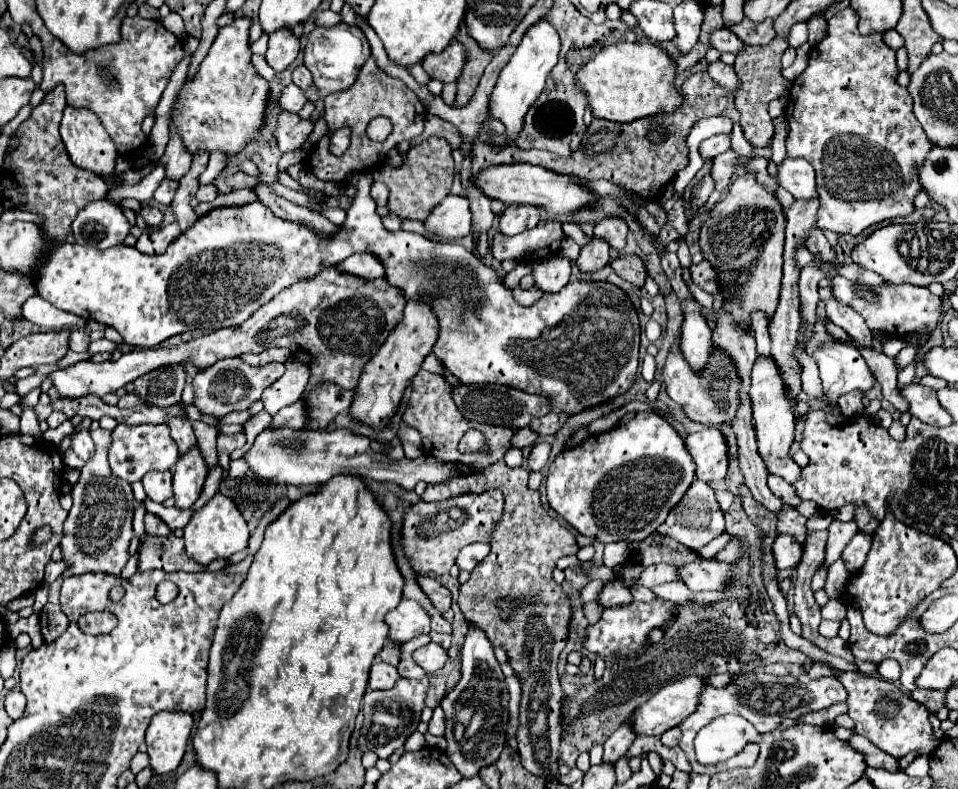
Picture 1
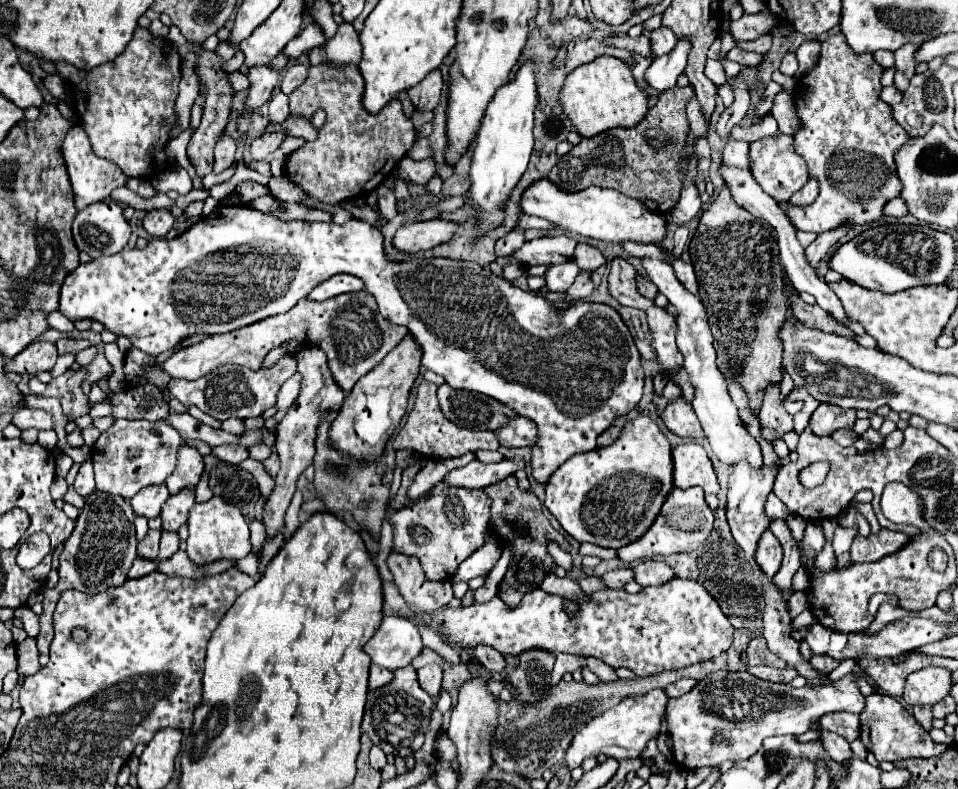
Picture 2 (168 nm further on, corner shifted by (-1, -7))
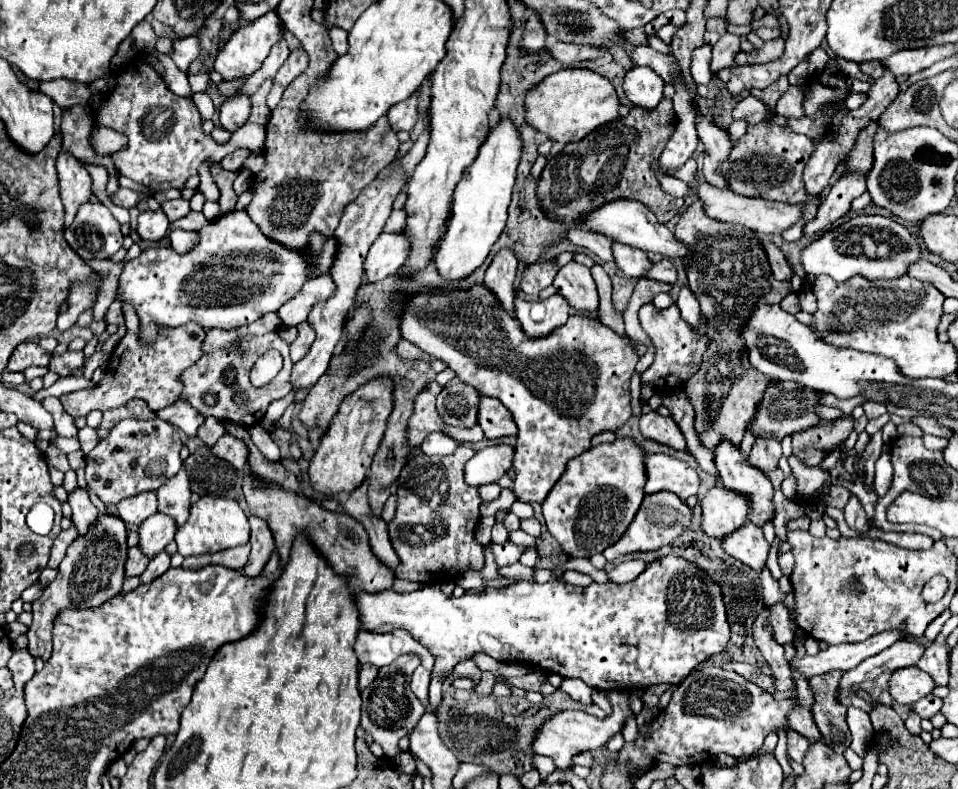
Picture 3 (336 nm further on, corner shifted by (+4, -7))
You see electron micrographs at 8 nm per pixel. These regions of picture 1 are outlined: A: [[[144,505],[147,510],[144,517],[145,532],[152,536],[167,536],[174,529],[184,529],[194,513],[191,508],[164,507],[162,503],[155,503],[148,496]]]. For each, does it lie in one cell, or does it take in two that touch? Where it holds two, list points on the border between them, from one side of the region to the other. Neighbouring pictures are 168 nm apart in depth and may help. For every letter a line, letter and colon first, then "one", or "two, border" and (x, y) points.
A: two, border (147, 512), (153, 512), (172, 529)

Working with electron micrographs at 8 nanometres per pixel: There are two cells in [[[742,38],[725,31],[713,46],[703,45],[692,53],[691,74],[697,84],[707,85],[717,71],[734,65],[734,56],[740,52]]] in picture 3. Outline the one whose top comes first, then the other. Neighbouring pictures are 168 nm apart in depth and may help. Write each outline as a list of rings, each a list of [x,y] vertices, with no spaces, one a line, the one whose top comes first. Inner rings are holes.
[[[725,31],[725,34],[719,37],[717,43],[712,46],[710,66],[712,73],[716,74],[722,68],[734,65],[734,56],[740,52],[741,41],[741,37],[728,31]]]
[[[703,45],[692,53],[691,74],[697,84],[707,85],[714,77],[711,71],[712,46]]]

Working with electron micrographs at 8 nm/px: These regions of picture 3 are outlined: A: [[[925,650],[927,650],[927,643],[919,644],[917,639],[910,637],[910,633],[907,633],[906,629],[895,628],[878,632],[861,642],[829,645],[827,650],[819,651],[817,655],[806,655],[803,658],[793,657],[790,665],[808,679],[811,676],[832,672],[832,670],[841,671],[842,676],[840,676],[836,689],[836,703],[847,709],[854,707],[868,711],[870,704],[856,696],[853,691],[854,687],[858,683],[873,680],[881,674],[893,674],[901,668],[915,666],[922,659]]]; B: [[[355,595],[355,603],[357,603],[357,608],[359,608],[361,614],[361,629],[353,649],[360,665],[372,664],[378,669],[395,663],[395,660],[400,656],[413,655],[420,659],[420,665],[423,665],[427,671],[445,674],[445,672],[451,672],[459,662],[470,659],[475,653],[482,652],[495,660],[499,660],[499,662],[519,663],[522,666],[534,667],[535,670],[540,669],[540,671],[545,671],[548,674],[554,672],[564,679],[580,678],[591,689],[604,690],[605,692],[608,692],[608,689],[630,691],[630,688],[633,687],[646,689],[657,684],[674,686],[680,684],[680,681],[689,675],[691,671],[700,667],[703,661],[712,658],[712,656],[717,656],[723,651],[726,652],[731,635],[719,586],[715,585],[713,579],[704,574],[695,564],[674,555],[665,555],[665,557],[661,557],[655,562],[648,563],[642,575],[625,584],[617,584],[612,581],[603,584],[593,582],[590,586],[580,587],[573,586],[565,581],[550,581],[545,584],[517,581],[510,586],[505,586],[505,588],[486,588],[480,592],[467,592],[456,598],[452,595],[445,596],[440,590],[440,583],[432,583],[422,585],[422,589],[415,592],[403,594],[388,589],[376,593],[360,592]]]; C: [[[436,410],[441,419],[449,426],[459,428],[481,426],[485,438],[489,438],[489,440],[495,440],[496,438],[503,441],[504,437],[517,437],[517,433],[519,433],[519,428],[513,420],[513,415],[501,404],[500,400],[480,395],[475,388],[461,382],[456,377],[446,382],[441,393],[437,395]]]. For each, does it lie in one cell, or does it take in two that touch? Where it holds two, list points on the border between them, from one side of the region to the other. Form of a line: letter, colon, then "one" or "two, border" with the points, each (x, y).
A: two, border (910, 638), (901, 639), (889, 645), (842, 673)
B: two, border (361, 628), (378, 632), (392, 631), (398, 628), (405, 629), (434, 657), (432, 670)
C: two, border (480, 395), (477, 412), (478, 424)

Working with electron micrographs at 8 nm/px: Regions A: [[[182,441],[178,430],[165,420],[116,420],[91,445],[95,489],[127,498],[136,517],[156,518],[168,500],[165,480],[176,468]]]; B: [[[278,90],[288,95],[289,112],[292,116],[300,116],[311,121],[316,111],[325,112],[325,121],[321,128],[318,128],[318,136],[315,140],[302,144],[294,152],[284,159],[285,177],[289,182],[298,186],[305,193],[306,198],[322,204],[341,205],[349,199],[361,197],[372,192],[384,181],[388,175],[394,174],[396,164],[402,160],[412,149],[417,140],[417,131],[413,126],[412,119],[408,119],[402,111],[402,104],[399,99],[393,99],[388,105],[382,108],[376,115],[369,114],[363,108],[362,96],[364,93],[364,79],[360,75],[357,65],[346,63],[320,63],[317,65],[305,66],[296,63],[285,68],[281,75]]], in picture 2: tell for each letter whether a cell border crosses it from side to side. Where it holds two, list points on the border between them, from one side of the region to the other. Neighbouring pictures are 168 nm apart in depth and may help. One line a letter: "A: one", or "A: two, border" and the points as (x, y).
A: two, border (164, 483), (147, 485), (130, 500)
B: two, border (309, 67), (305, 79), (288, 95)

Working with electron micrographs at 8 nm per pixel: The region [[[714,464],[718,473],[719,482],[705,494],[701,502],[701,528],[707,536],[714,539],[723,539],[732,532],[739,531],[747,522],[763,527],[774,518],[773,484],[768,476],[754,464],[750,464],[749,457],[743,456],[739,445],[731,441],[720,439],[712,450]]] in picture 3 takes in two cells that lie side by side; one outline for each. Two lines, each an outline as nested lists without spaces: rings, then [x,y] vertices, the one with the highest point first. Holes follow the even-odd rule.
[[[720,439],[720,442],[714,445],[712,452],[718,479],[723,487],[750,497],[750,522],[763,527],[766,522],[772,521],[774,519],[774,504],[772,504],[774,488],[768,476],[764,475],[756,465],[750,464],[749,457],[743,456],[739,445],[732,444],[729,440]]]
[[[718,482],[701,502],[701,528],[707,536],[723,539],[749,522],[750,497]]]

